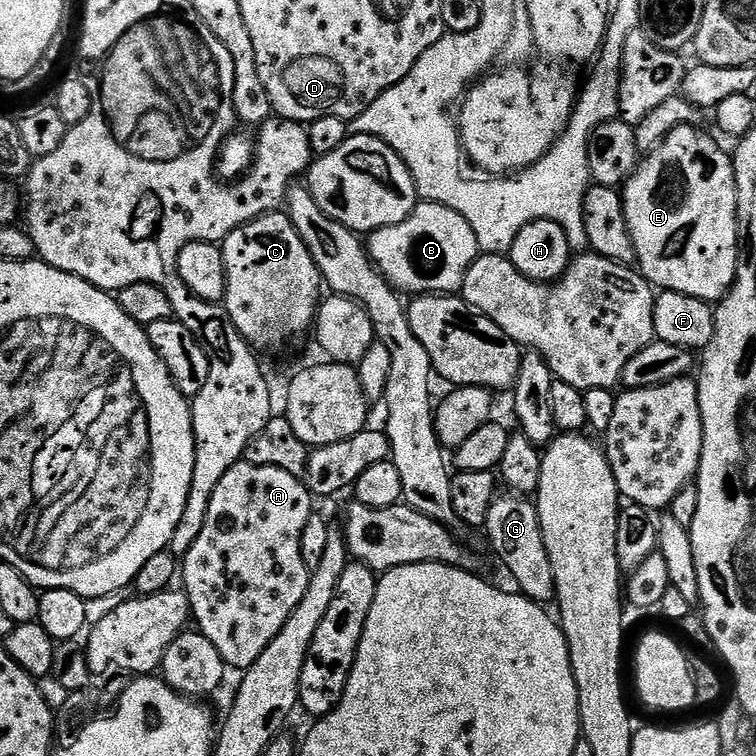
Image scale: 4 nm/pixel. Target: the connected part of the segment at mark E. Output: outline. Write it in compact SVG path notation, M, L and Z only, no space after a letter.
M691 124L670 130L663 142L637 163L631 178L622 185L622 195L640 275L657 289L718 302L730 290L738 266L734 166L731 155L700 130Z

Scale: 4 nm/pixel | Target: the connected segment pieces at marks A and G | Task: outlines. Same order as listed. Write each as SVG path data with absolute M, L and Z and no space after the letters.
M241 462L232 467L226 474L226 478L222 478L222 482L218 482L218 486L210 498L210 510L206 510L206 522L202 526L202 534L198 534L198 542L194 542L194 546L190 546L188 553L182 557L182 580L184 576L182 588L187 595L190 616L195 627L206 639L214 642L214 650L218 650L218 654L229 669L245 670L256 663L259 655L266 650L266 646L270 646L270 642L274 642L278 630L282 630L282 626L286 626L286 618L290 618L290 614L294 614L294 606L298 606L298 602L302 602L302 594L306 594L310 575L306 562L302 562L302 530L306 530L306 522L314 514L312 503L314 503L314 497L308 491L308 486L301 477L286 474L286 470L274 466Z
M520 494L497 495L490 506L483 531L488 532L488 540L497 558L504 563L505 570L512 575L513 582L517 584L515 587L535 604L551 605L556 600L554 566L550 566L550 554L546 554L546 542L542 538L542 526L535 503Z

